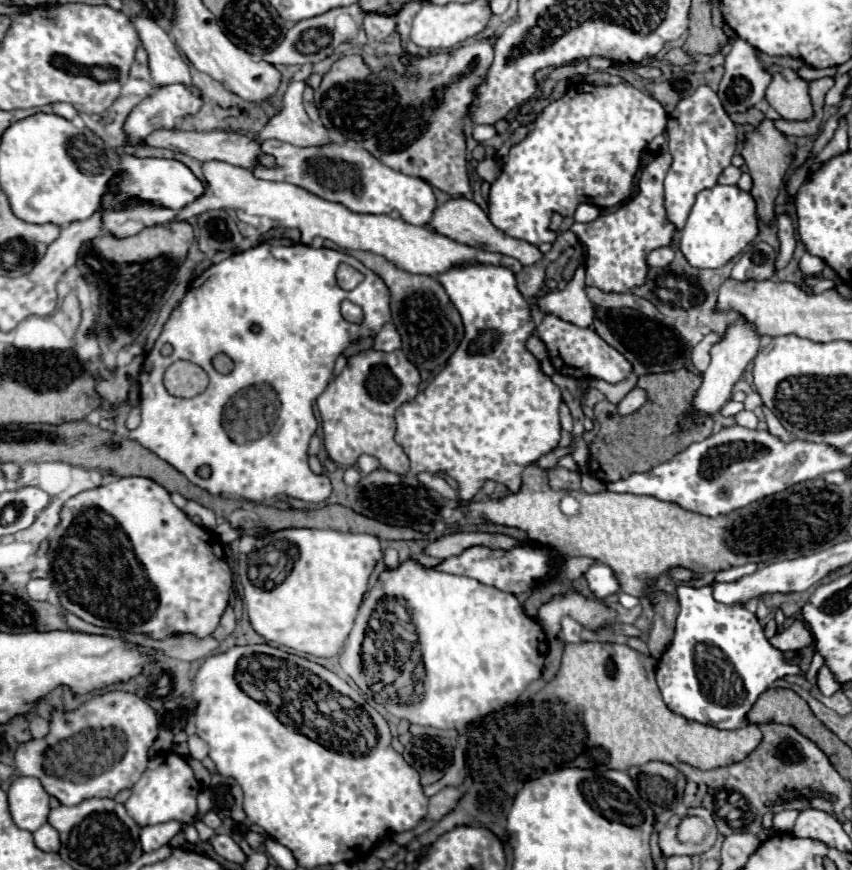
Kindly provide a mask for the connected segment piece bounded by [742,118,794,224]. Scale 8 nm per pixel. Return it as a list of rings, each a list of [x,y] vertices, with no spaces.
[[[764,120],[754,132],[748,132],[746,134],[746,144],[744,144],[744,150],[742,150],[742,156],[746,160],[746,166],[748,166],[748,172],[754,180],[754,188],[750,190],[750,194],[754,196],[756,200],[756,206],[758,206],[758,216],[764,224],[772,224],[774,222],[774,200],[780,192],[780,186],[784,184],[784,176],[794,160],[794,146],[786,140],[786,136],[776,130],[774,122],[772,120]]]

